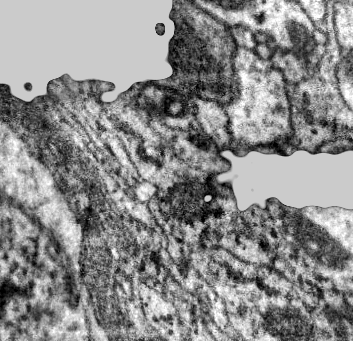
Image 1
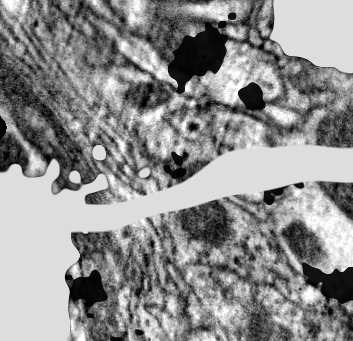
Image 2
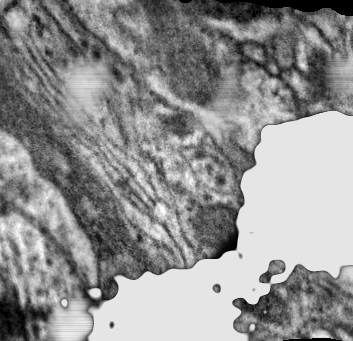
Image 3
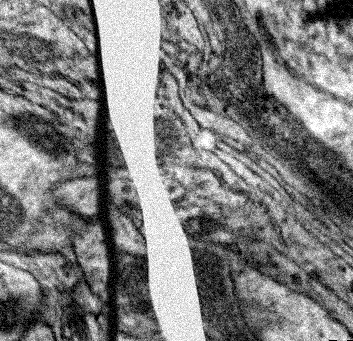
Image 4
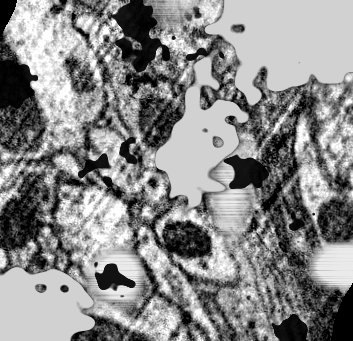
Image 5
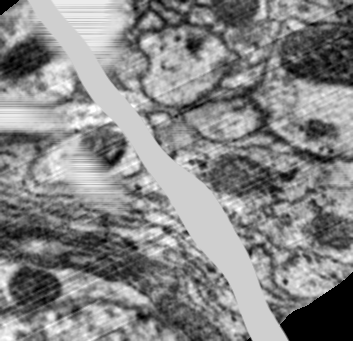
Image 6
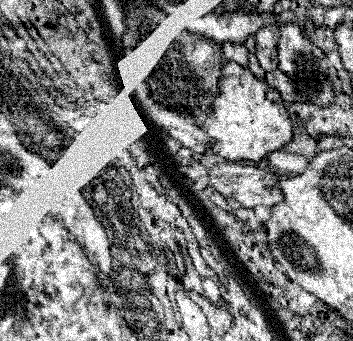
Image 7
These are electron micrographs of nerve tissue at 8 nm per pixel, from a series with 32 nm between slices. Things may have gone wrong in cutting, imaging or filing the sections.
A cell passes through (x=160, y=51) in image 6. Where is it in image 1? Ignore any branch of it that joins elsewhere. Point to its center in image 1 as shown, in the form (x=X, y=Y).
(x=260, y=116)

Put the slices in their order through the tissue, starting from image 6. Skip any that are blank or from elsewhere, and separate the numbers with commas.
6, 5, 2, 7, 3, 4, 1

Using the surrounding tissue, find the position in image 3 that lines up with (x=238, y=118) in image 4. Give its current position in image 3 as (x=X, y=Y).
(x=127, y=224)

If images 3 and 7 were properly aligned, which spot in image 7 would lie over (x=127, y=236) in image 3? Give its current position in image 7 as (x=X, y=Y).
(x=140, y=222)

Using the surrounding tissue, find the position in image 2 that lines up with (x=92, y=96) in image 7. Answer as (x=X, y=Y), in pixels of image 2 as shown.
(x=84, y=100)

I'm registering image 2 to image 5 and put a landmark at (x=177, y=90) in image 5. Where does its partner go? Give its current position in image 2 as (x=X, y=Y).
(x=204, y=262)

